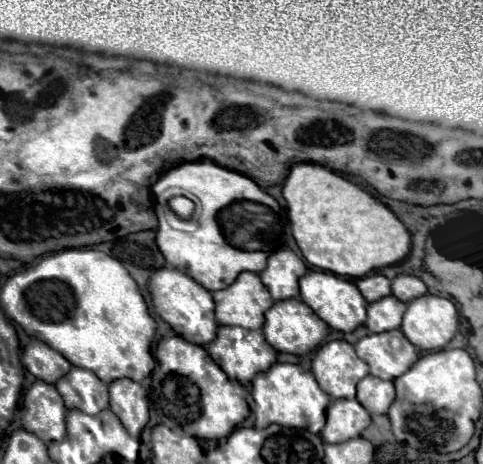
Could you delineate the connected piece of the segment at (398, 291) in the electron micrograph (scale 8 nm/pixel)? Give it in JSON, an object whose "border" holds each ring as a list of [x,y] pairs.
{"border":[[[400,274],[392,280],[392,294],[396,298],[400,298],[402,302],[410,302],[418,296],[424,296],[428,292],[426,284],[416,278],[416,276],[410,276],[410,274]]]}

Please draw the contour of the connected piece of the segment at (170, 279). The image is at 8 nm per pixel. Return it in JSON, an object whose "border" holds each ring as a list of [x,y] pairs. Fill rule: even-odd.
{"border":[[[160,268],[152,274],[148,288],[150,288],[156,314],[166,324],[170,324],[176,334],[200,346],[206,346],[214,340],[216,330],[218,330],[218,322],[214,316],[214,300],[212,300],[212,294],[204,286],[200,286],[198,282],[194,282],[190,276],[186,276],[184,272],[176,268]]]}

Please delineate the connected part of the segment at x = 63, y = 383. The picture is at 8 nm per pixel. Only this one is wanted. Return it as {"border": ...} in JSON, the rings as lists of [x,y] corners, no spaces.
{"border":[[[72,368],[60,382],[56,382],[56,390],[64,398],[66,408],[78,408],[86,414],[98,414],[108,408],[108,384],[104,384],[94,372],[86,368]]]}

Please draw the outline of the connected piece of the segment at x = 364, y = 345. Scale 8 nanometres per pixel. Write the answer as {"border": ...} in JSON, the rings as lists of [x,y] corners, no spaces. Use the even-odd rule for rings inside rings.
{"border":[[[390,330],[364,336],[354,344],[356,354],[370,366],[370,374],[382,380],[394,380],[416,360],[418,350],[404,338],[402,330]]]}

